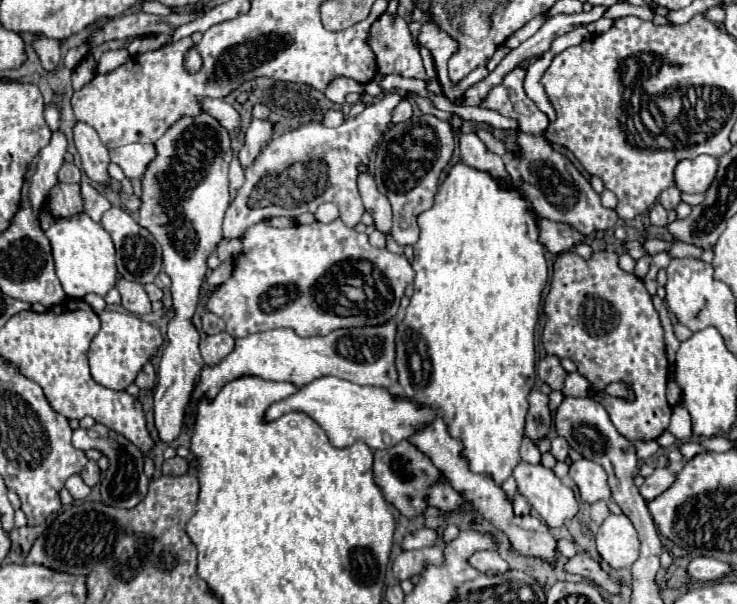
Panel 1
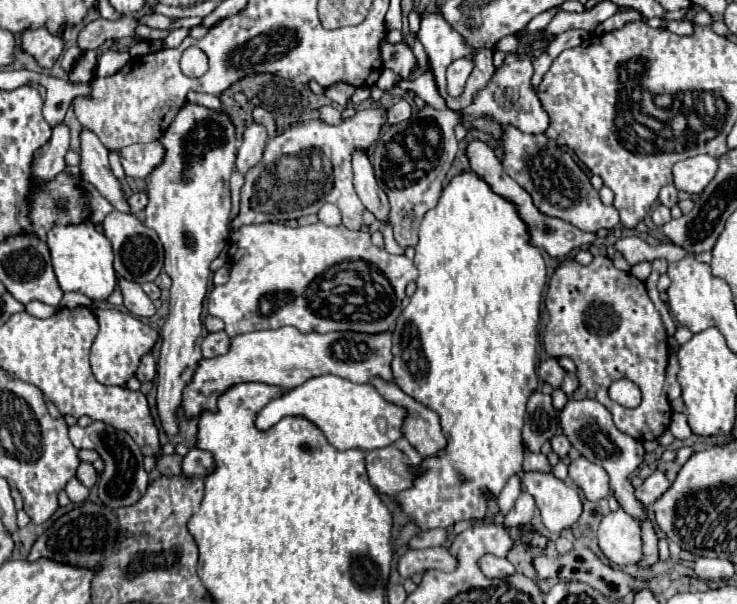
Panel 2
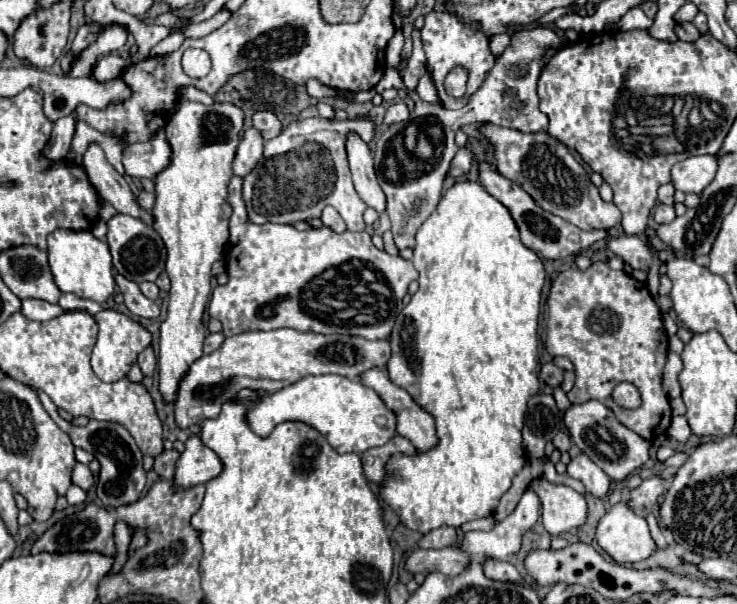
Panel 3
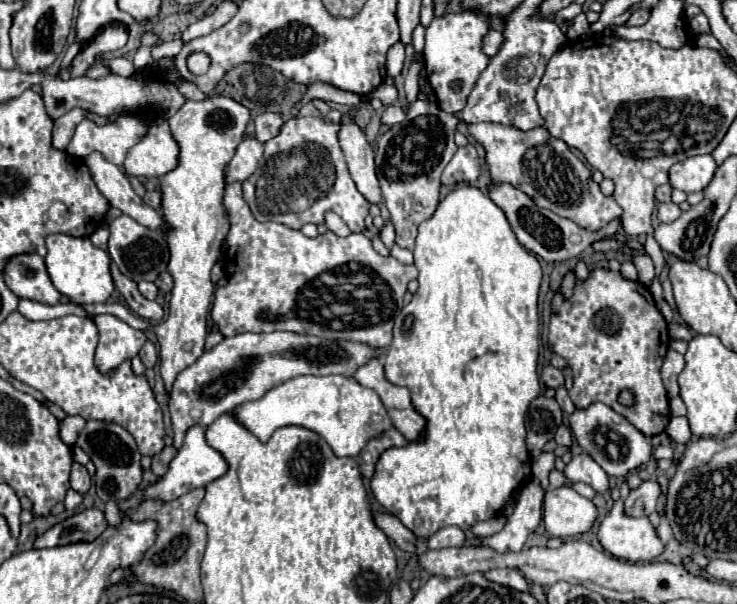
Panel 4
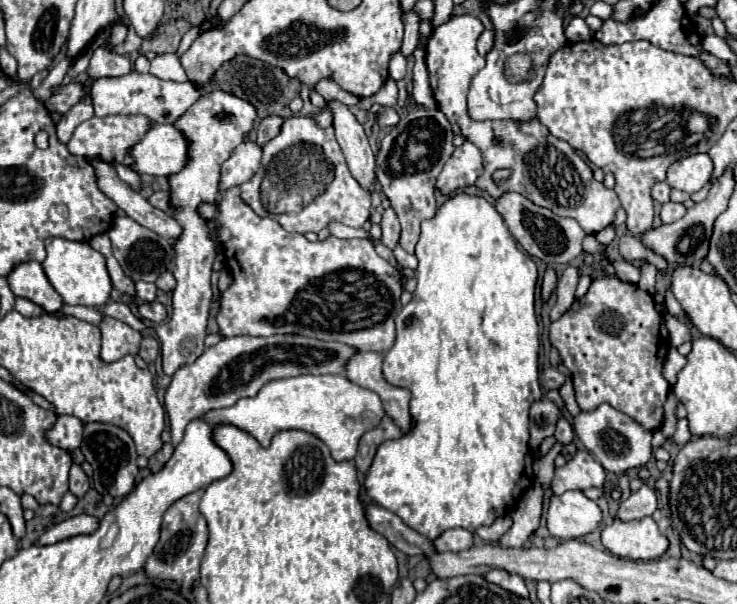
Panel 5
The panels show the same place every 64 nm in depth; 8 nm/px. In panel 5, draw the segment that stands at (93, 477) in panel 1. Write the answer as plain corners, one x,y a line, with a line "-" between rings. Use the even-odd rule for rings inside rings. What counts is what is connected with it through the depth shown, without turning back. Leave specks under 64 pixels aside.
72,464
70,468
70,492
76,496
76,498
82,498
86,492
88,492
88,478
84,474
84,470
78,466
78,464

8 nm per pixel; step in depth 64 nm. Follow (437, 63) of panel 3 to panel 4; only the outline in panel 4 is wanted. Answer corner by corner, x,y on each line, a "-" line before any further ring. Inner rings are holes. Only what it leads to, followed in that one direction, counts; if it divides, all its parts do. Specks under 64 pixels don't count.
474,12
446,14
442,18
434,18
426,28
426,46
424,46
424,64
428,70
428,82
434,90
438,106
448,112
460,112
464,108
464,100
474,88
480,72
488,66
490,58
482,52
482,38
488,32
488,24
482,16
-
458,82
460,88
454,90
452,84

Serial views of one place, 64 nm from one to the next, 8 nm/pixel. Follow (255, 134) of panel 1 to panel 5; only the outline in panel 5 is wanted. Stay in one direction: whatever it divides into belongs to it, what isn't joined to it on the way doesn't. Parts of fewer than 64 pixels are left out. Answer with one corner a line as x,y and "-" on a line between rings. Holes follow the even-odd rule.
244,142
240,144
232,156
222,164
220,170
220,184
218,190
224,196
228,188
240,186
248,182
260,168
260,158
262,158
262,148
256,142

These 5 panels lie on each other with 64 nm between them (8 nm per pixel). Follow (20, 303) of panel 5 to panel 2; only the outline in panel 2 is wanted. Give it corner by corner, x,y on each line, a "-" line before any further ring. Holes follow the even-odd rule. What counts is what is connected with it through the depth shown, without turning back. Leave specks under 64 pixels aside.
34,300
34,302
28,302
28,304
26,304
26,312
28,312
30,316
36,316
36,318
48,318
48,316
52,316
54,312
58,312
58,308

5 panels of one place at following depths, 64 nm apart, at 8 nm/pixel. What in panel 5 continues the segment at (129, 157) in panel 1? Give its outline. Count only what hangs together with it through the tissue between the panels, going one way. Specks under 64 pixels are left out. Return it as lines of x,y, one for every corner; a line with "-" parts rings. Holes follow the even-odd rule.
154,124
146,132
144,140
140,140
132,148
132,158
134,158
132,168
140,174
172,176
172,174
180,172
180,168
184,168
184,164
188,162
188,140
184,140
182,132
178,128
174,128
172,124

